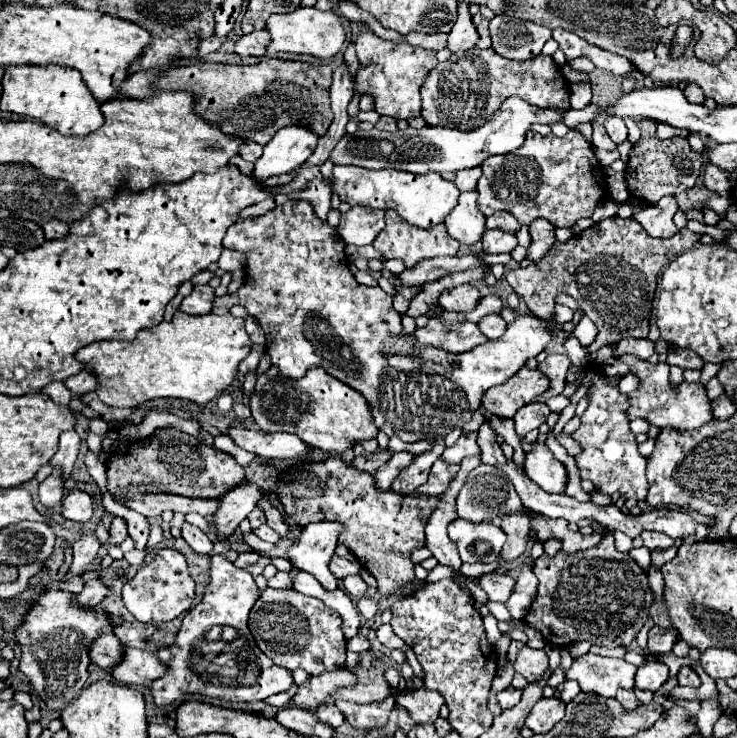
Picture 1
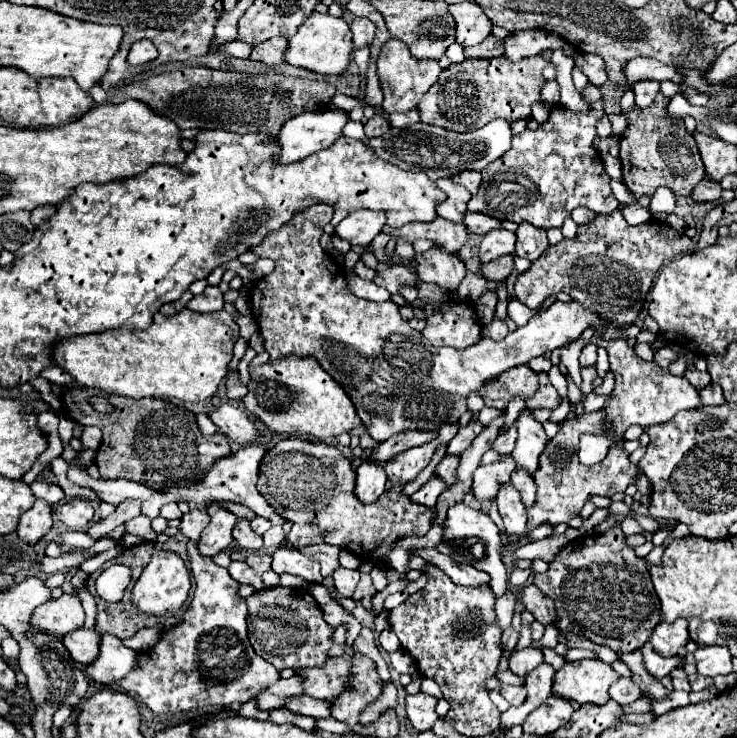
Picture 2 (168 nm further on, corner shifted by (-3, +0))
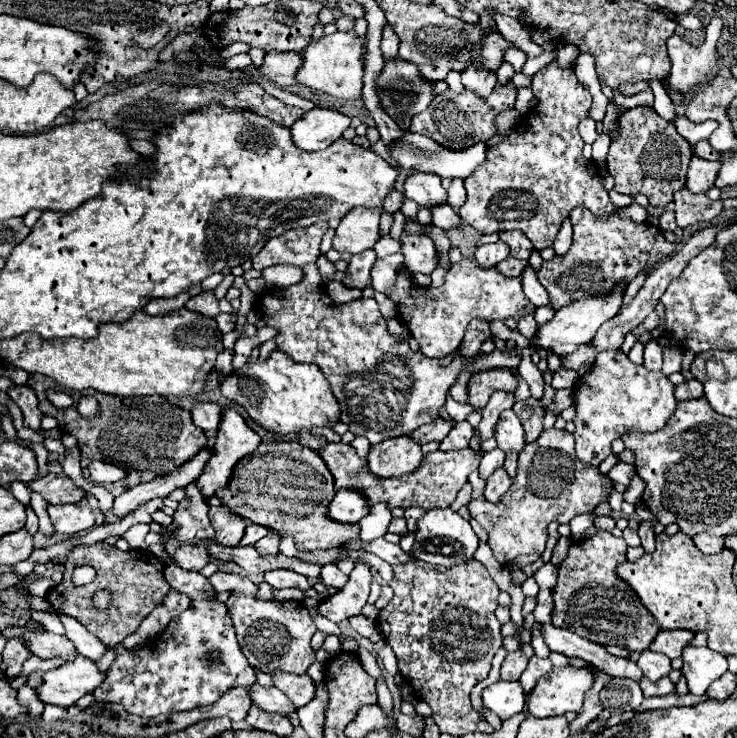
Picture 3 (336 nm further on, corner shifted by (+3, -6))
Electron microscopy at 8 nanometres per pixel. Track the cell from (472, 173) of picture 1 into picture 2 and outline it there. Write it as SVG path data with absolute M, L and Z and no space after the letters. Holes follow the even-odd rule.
M461 172L461 174L453 176L451 180L465 186L471 194L477 194L479 184L481 184L481 174L479 172Z

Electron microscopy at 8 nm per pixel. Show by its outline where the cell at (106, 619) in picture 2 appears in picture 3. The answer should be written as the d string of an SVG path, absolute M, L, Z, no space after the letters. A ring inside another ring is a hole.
M97 542L93 546L83 546L87 548L87 564L93 566L97 570L97 576L93 582L85 584L85 586L75 586L71 582L71 572L75 568L75 564L81 560L71 560L67 558L67 570L65 576L61 580L59 586L55 586L49 594L47 600L51 602L51 606L61 612L61 614L69 614L73 618L77 618L91 634L95 634L105 646L115 646L121 644L129 634L133 634L137 630L137 626L141 624L141 620L161 604L161 600L171 592L165 576L163 576L163 568L165 564L151 556L151 552L141 550L117 550L113 546L109 546L107 542ZM97 588L109 588L113 592L113 604L109 610L105 612L97 612L91 604L91 596Z

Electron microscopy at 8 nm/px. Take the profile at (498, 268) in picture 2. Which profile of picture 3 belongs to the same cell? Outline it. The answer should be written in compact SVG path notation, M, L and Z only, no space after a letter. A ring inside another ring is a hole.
M509 256L509 258L505 258L503 262L499 262L495 268L499 268L499 272L501 272L503 276L519 276L525 266L527 266L527 260L517 260L517 258Z

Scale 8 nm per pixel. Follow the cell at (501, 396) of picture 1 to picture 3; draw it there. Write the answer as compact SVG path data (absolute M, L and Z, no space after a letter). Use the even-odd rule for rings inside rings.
M487 370L487 372L477 372L469 380L469 404L475 406L475 410L483 410L487 406L487 400L491 398L493 392L503 390L503 392L515 392L519 386L519 378L513 370Z

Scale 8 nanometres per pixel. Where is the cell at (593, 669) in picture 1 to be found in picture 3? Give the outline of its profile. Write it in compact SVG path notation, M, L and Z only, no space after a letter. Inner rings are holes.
M553 668L529 694L527 710L539 718L581 712L585 694L593 682L595 678L587 668Z

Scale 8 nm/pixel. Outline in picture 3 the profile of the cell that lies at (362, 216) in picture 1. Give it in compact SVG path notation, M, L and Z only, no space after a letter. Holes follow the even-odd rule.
M355 208L347 212L335 230L333 248L337 252L359 254L369 250L379 240L379 210L377 208Z

